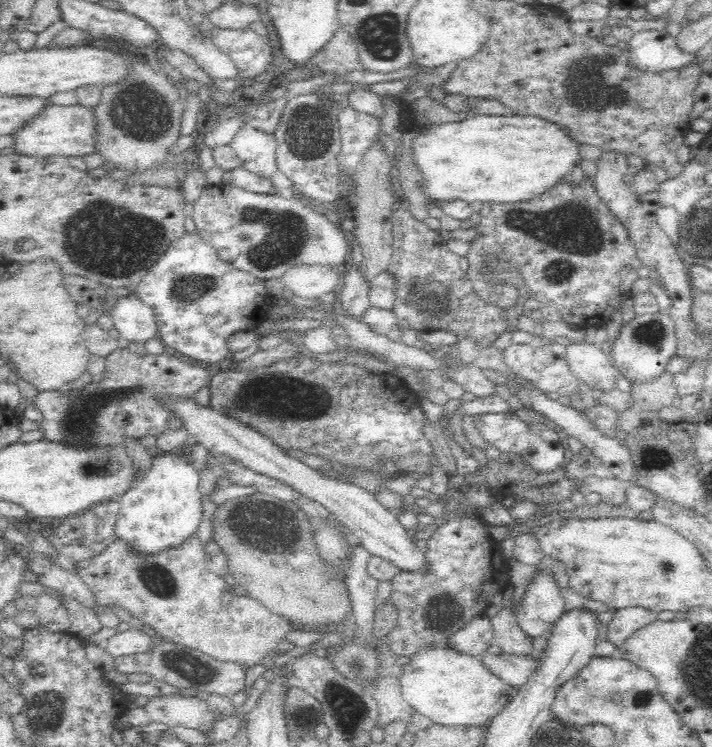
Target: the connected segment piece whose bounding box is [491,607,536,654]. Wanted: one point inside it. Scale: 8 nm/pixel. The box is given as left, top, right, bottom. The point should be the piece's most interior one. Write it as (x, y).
(508, 636)

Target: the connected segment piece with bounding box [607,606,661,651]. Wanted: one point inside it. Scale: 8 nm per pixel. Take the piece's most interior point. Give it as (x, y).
(625, 623)

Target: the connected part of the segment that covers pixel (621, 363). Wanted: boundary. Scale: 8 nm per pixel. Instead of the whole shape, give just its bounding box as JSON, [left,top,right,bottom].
[612,312,677,380]

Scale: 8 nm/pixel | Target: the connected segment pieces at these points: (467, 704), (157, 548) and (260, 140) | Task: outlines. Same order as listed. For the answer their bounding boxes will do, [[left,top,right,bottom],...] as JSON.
[[401,639,509,727],[113,452,204,558],[229,123,279,177]]

